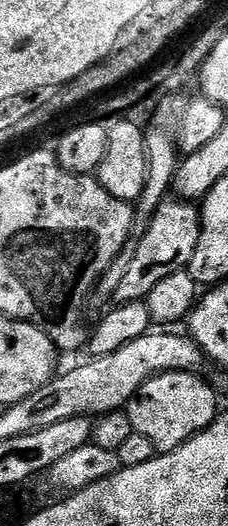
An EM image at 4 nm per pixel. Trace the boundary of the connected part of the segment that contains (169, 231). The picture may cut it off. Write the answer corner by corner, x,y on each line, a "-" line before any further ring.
166,199
153,216
152,224
144,229
145,232
137,240
135,258
131,258
131,266
127,266
127,274
115,297
118,305
135,304
144,301
146,296
167,278
167,274
175,274
188,269
191,258
195,254
195,246
201,233
201,214
192,203

